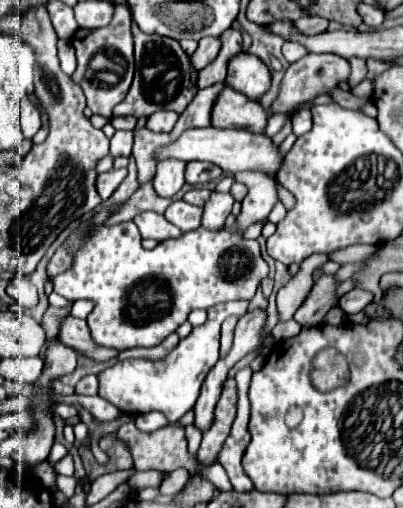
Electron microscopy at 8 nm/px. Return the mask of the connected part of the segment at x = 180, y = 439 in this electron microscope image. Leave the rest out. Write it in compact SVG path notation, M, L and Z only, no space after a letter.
M130 421L130 423L122 425L118 429L117 434L119 439L128 445L128 449L132 453L132 459L134 459L134 467L138 471L142 471L142 469L158 469L158 471L168 471L170 473L170 471L174 471L178 467L184 467L184 469L188 469L191 475L200 474L206 477L220 491L230 491L232 489L232 483L230 483L230 479L228 479L228 475L226 475L222 465L215 463L214 465L204 467L197 462L195 456L190 454L188 443L186 443L186 433L184 433L182 427L168 425L168 427L162 427L162 429L152 431L152 433L142 433L142 431L136 429L134 421Z

